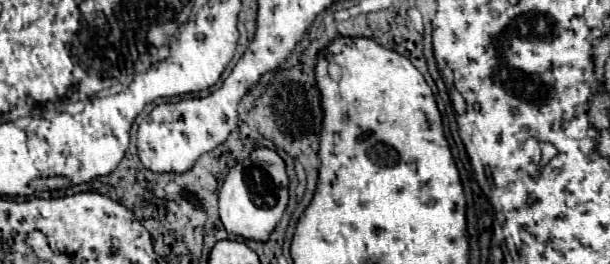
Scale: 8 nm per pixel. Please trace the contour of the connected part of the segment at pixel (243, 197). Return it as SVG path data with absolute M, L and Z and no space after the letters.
M255 149L247 161L249 165L237 163L225 177L219 191L219 215L227 233L253 241L267 241L287 209L289 177L285 161L271 149Z

